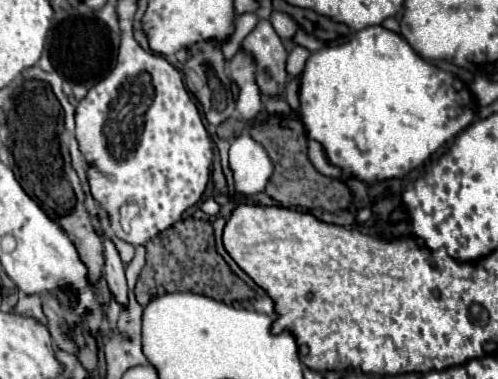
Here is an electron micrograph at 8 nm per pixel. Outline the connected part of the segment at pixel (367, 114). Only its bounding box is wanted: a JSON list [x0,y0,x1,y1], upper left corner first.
[300,25,476,181]

